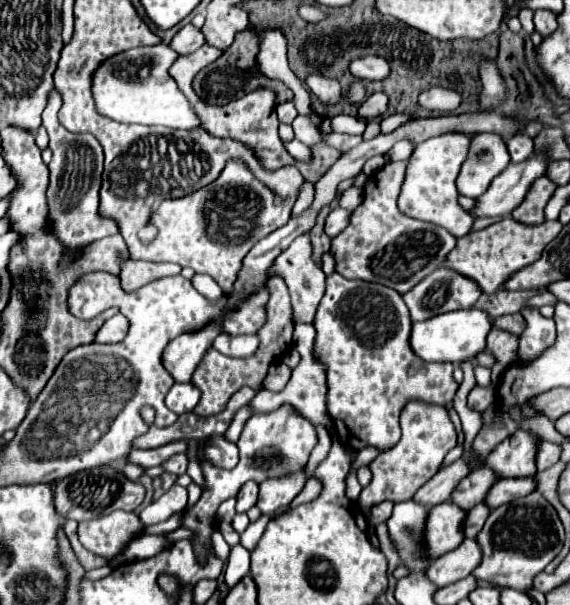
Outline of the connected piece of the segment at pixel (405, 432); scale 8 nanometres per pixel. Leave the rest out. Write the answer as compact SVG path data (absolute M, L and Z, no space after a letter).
M412 401L402 409L400 415L402 439L390 451L382 451L368 467L372 471L372 481L366 485L358 497L360 507L374 507L386 499L400 503L412 499L414 493L438 471L442 459L450 449L456 447L456 431L450 413L442 405L428 405Z

